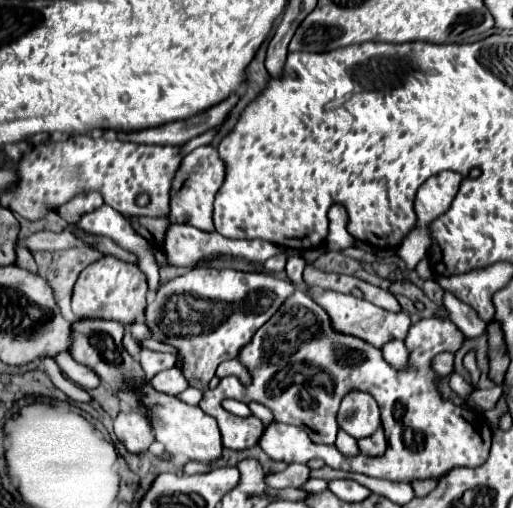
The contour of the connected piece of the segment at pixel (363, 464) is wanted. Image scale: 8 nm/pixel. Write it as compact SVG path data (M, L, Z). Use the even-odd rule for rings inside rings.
M295 291L285 303L283 307L279 307L279 311L255 333L252 340L241 349L239 353L239 361L249 369L253 383L249 387L241 387L241 382L237 377L225 377L220 380L219 385L215 389L207 389L203 393L203 398L199 406L205 413L214 417L221 431L223 445L231 450L240 451L244 448L253 447L259 443L259 447L273 459L273 461L283 461L283 463L307 463L309 459L323 459L325 465L333 467L333 469L341 469L347 473L359 473L369 475L369 477L379 477L379 479L389 479L389 481L413 481L413 479L427 479L427 477L439 477L445 471L457 467L457 465L481 465L485 461L485 455L489 455L489 447L491 447L491 429L489 427L473 427L467 419L463 419L463 411L459 405L443 399L439 387L437 387L437 379L439 375L435 373L435 369L431 367L433 357L437 357L439 353L445 351L455 353L462 346L464 335L456 327L455 323L449 317L431 317L431 319L421 319L419 323L415 323L409 333L407 333L407 349L411 349L411 363L407 369L395 369L391 367L381 351L377 347L373 347L367 341L361 341L359 337L353 335L345 335L333 329L331 319L327 315L327 311L317 305L307 293L303 291ZM269 335L271 345L262 345L266 336ZM275 353L289 353L291 357L275 357ZM269 363L293 363L293 379L299 379L303 387L297 383L289 383L289 381L277 381L275 379L275 411L273 411L273 421L271 422L265 433L263 433L263 421L257 419L255 415L249 417L237 417L237 415L227 412L221 404L227 397L239 399L243 403L249 401L259 401L263 405L269 407ZM353 391L367 391L375 397L375 401L379 403L381 409L381 425L385 429L385 437L387 437L387 451L379 457L369 457L369 455L355 455L355 457L347 457L343 455L335 445L319 445L319 443L333 443L335 435L337 435L337 411L339 411L339 403L341 399ZM303 427L311 427L315 429L317 437L315 443L309 439L307 431ZM403 439L411 439L411 450L405 446Z

